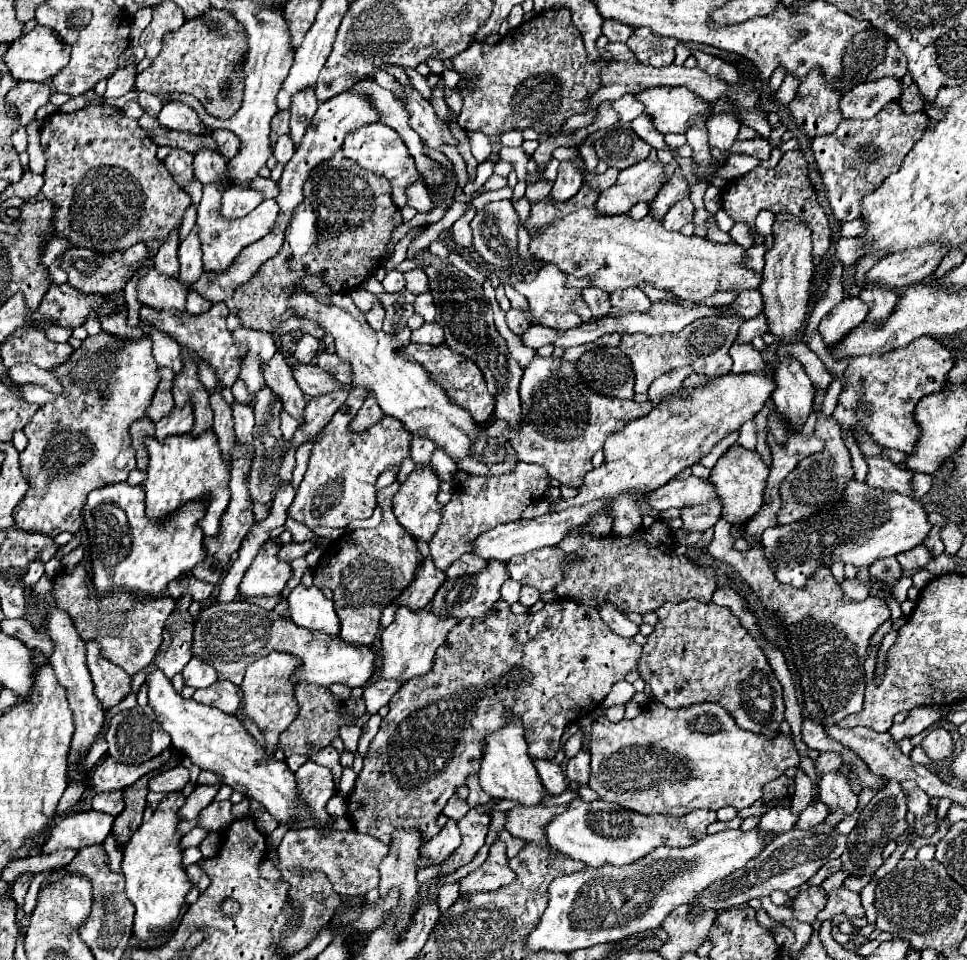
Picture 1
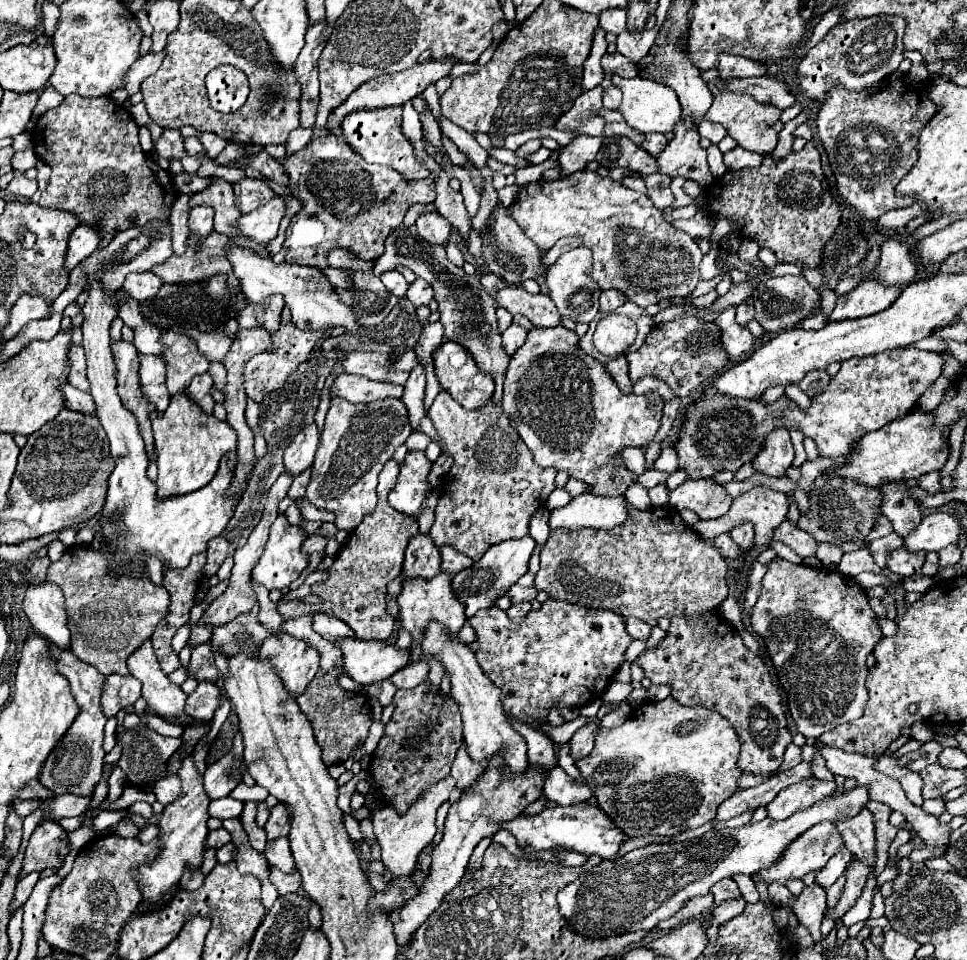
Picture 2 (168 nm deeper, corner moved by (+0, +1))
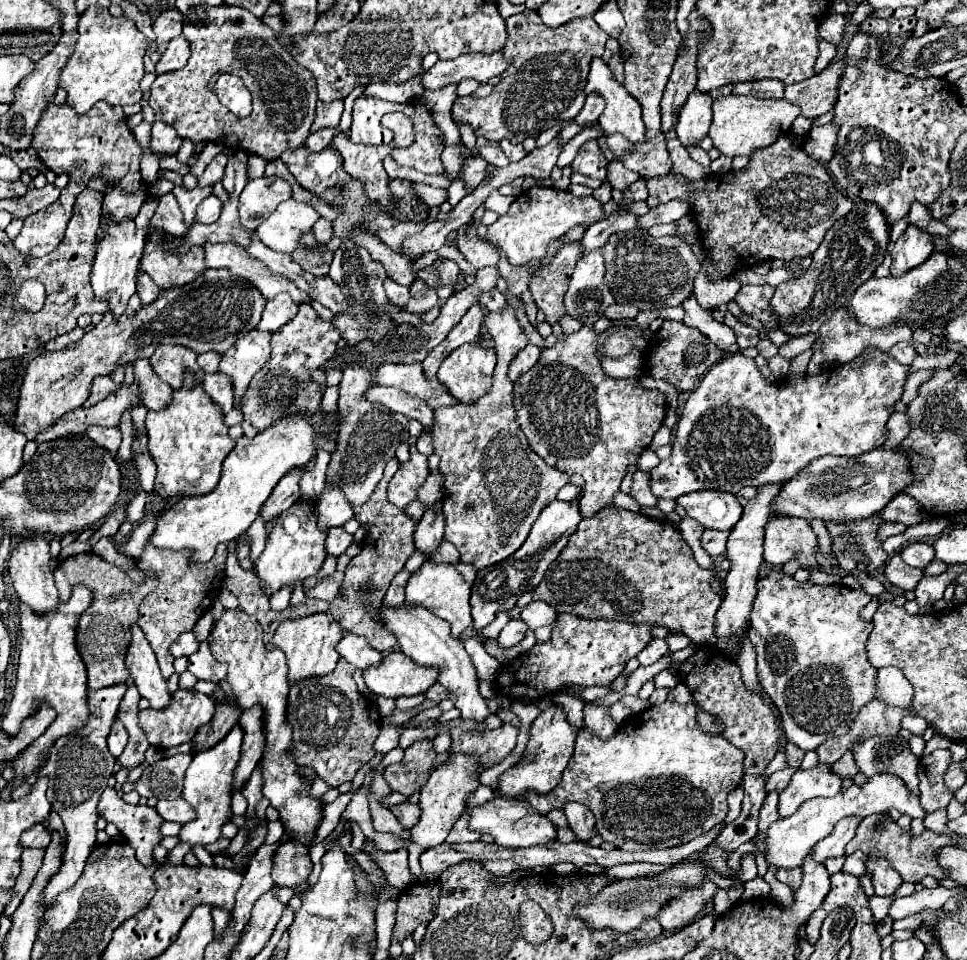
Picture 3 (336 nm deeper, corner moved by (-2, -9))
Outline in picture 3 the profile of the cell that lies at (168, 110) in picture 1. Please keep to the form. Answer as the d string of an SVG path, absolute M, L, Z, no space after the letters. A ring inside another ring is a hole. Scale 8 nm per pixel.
M218 153L218 155L214 157L214 161L206 167L204 175L198 179L198 185L200 185L200 187L206 187L206 185L214 185L214 183L222 181L222 173L224 173L226 161L228 161L228 157L226 157L224 153Z

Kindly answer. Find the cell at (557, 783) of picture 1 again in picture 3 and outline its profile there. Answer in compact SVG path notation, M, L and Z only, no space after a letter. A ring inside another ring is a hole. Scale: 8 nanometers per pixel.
M568 801L564 803L562 811L566 813L566 819L568 819L568 825L570 829L576 833L576 837L580 841L588 841L592 839L592 827L594 827L594 815L588 807L584 807L582 803L574 803L574 801Z

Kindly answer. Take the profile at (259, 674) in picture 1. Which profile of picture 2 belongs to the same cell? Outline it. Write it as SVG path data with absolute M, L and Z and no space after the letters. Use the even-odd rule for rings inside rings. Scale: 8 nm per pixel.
M286 631L266 637L260 645L260 659L278 667L282 683L292 697L298 697L306 689L320 667L318 651Z

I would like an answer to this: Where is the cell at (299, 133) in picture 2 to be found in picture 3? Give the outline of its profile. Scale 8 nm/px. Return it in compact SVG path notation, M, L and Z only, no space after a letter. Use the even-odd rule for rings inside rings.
M320 129L320 131L312 133L312 135L306 139L304 145L306 145L310 151L322 151L324 147L330 145L332 135L336 135L336 129Z

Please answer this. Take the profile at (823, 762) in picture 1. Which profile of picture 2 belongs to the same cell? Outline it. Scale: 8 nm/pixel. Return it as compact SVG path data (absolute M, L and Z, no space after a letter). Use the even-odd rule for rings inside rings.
M800 763L790 771L780 771L776 777L764 781L758 787L738 791L738 793L734 793L734 797L728 797L718 807L718 813L716 813L714 821L724 821L724 819L730 819L730 817L746 811L746 809L756 809L760 805L766 805L778 791L782 791L784 787L788 787L792 783L798 783L798 781L806 779L806 775L812 775L810 763Z

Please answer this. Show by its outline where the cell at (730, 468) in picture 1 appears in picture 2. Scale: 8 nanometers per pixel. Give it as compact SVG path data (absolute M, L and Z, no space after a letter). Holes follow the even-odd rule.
M754 487L748 493L736 497L736 501L732 503L732 507L730 507L730 511L726 515L718 517L718 519L699 520L693 528L702 539L714 539L714 537L718 537L722 533L728 533L732 527L736 527L736 525L740 525L744 521L750 521L754 525L754 529L756 529L756 545L766 549L774 541L774 537L772 537L774 529L782 521L786 521L786 515L788 515L788 497L784 493L770 491L768 487Z

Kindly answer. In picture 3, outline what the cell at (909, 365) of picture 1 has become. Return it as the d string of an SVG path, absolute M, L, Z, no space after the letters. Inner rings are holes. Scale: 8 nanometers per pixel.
M740 351L732 353L712 367L698 389L690 393L676 425L672 457L650 469L652 493L664 499L676 499L704 489L738 493L748 485L760 487L766 483L784 483L808 467L810 461L824 455L856 457L880 447L888 437L886 421L894 413L894 403L900 401L908 369L908 365L900 365L884 351L870 351L870 361L860 369L848 371L836 367L826 377L802 377L792 385L786 379L780 379L772 385L762 377L754 359L744 357Z

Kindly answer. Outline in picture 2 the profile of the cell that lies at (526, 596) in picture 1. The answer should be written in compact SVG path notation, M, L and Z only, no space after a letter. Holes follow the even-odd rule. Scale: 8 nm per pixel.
M512 603L512 607L506 611L510 621L514 623L520 623L526 617L526 613L530 613L530 603Z

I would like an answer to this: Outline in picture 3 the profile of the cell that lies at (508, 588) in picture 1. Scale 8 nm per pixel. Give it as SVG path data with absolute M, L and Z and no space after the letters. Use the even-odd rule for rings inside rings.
M530 601L520 611L520 617L528 623L530 629L538 629L542 625L554 623L556 621L556 611L548 603L544 603L544 601Z

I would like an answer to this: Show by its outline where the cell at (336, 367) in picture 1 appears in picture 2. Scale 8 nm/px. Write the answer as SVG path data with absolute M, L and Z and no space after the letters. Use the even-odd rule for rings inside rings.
M348 353L344 359L344 371L354 375L370 377L372 381L390 381L404 385L410 377L410 373L390 373L390 355L382 353Z

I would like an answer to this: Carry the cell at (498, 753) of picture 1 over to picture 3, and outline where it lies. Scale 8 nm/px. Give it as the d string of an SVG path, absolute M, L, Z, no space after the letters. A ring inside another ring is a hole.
M382 605L380 619L396 635L400 651L404 655L408 655L418 665L438 669L438 683L448 689L448 695L454 701L454 707L462 713L460 715L462 719L472 719L480 725L488 719L488 715L490 715L488 699L484 699L480 695L480 687L478 687L480 679L478 679L476 667L474 667L472 659L468 657L462 639L450 637L448 623L444 623L442 619L436 619L436 615L424 611L424 607L406 607L406 605L402 605L398 609L388 609Z

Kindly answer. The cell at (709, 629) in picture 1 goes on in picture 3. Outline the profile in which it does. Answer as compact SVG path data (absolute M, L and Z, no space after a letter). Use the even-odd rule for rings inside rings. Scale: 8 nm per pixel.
M702 645L678 667L678 677L690 689L694 703L716 717L716 721L724 727L722 735L732 745L744 751L744 775L742 775L742 789L744 801L738 819L728 823L716 839L716 845L724 847L726 851L736 851L748 839L754 839L758 833L758 811L766 799L766 777L764 771L770 759L780 749L782 731L778 719L774 715L774 707L766 703L762 691L750 691L740 679L740 667L716 645Z

